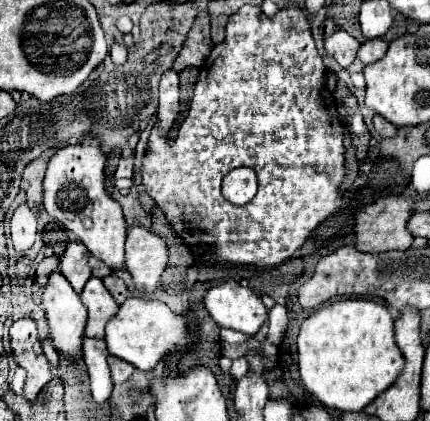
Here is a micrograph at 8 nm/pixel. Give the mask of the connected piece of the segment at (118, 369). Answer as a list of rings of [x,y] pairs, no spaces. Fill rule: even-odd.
[[[112,355],[108,357],[108,365],[110,365],[110,371],[112,371],[112,381],[114,381],[114,385],[124,383],[124,381],[132,375],[132,371],[134,371],[134,367],[132,367],[130,363],[120,361],[120,359],[112,357]]]

